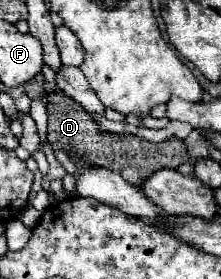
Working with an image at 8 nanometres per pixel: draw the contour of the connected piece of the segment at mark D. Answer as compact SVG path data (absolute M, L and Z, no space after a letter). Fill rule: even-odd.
M37 74L23 86L25 94L35 100L35 98L45 98L47 96L47 116L49 116L49 144L53 150L65 150L73 148L85 162L103 166L109 170L117 170L129 184L141 186L141 182L153 174L159 168L177 168L183 162L189 162L189 154L185 148L185 142L181 138L169 138L159 144L151 144L145 138L133 136L133 134L113 134L99 130L95 120L91 118L89 112L85 112L79 102L75 102L71 96L63 94L61 90L55 92L45 92L45 78L43 74Z

